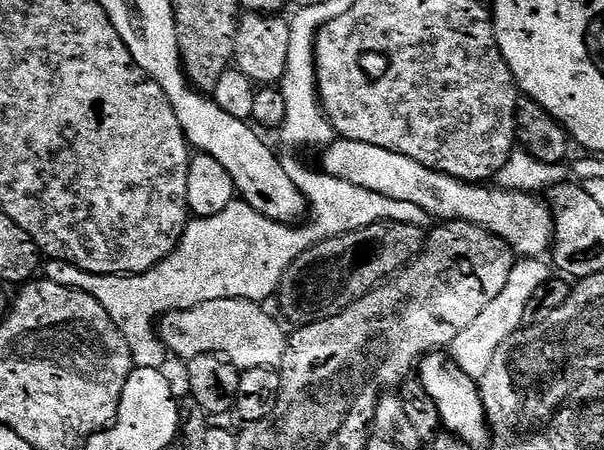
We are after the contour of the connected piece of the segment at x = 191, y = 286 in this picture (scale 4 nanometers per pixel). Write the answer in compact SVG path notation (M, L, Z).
M291 160L285 162L285 171L301 190L301 197L307 203L308 217L309 214L313 217L313 222L306 221L300 228L271 220L255 212L255 208L247 203L235 200L223 208L219 216L193 218L186 226L180 244L160 264L147 272L128 276L88 274L77 266L66 266L64 262L49 260L43 266L44 277L55 284L63 284L72 290L82 290L95 296L119 332L123 332L131 348L134 367L159 370L166 365L167 351L161 343L155 323L171 311L190 310L207 300L224 298L242 298L264 303L265 298L272 299L276 295L286 268L316 242L344 236L376 222L402 222L422 228L430 225L429 214L423 212L423 208L415 208L415 204L387 200L387 196L367 192L367 188L347 184L317 168L308 170Z

